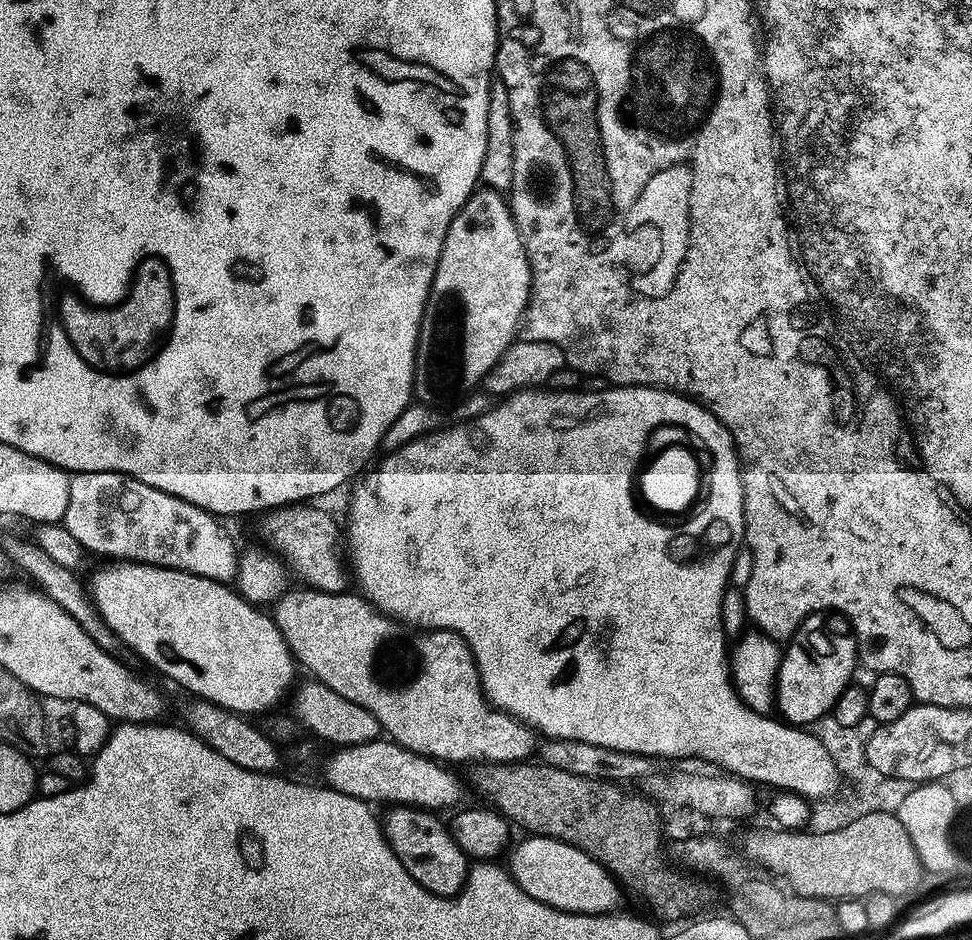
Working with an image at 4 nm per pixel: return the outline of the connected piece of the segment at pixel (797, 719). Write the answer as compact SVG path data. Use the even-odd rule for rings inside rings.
M813 612L801 622L800 629L787 641L780 657L774 689L774 704L778 712L780 708L779 715L793 726L809 726L816 719L831 713L838 698L853 683L852 671L855 668L858 668L858 640L850 621L840 612Z

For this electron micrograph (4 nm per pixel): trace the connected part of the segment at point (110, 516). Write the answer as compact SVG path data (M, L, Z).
M78 472L70 478L70 497L63 518L68 529L90 554L100 554L112 560L131 560L132 563L162 565L163 568L180 569L229 585L236 579L239 564L239 547L223 524L211 512L204 511L184 499L158 490L140 479L123 472Z

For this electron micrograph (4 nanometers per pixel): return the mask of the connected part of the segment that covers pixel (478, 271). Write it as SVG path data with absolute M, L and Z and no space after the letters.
M480 186L446 230L442 254L438 258L432 288L424 303L420 336L416 340L416 374L414 396L421 404L444 404L455 392L468 394L483 381L509 346L517 339L518 329L526 316L530 295L530 265L518 226L512 217L509 201L503 191Z

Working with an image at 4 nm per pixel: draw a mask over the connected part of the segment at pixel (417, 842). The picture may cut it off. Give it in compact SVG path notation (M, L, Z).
M392 806L387 809L388 817L383 817L382 827L384 837L394 850L398 862L406 866L406 874L418 882L428 892L433 892L436 896L457 896L464 888L468 880L468 870L470 867L470 857L454 842L449 825L439 820L437 813L423 808L413 808L411 806Z

